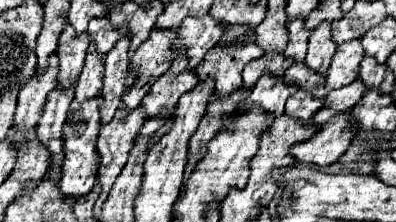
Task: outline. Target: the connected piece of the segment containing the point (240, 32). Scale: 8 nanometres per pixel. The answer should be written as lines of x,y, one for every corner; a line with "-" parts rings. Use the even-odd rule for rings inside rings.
234,24
234,26
230,26
230,28
224,30
224,34
218,40
218,44
204,56
204,60
196,66
194,72
202,80
208,78
208,76
216,78
216,90
214,90
214,94
220,96
220,98
224,98
224,96
236,92
242,86
242,70
244,70
244,66
250,60
256,60
256,58
262,58
262,56
264,56
264,50
256,44
256,32
254,32
254,28
250,28
246,24

